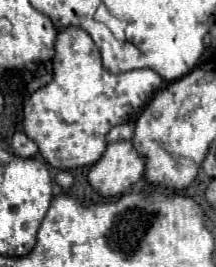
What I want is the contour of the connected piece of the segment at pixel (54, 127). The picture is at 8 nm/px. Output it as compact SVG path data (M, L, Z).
M67 26L57 32L53 56L53 80L35 90L23 108L23 130L37 142L41 156L61 170L93 166L107 148L107 134L113 126L135 120L155 90L167 84L153 70L131 70L111 74L103 68L101 52L89 32Z

